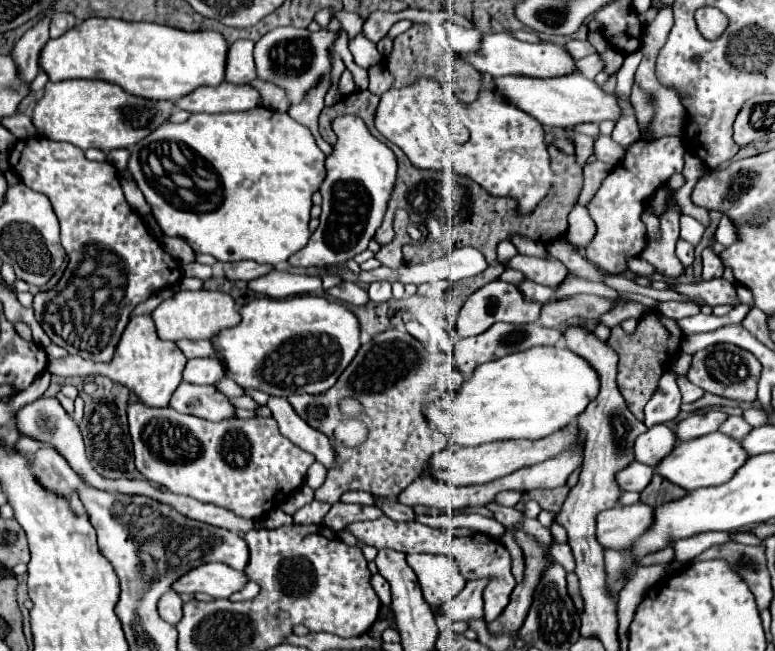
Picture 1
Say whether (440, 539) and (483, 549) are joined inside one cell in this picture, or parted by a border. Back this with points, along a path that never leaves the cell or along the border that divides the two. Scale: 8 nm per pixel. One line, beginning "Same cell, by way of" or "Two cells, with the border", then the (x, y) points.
Same cell, by way of (442, 550)

